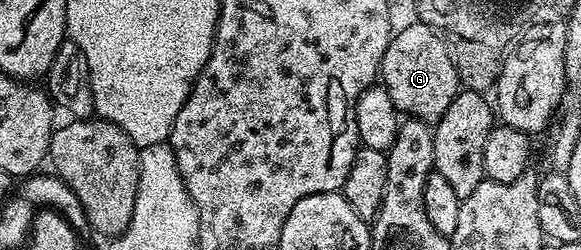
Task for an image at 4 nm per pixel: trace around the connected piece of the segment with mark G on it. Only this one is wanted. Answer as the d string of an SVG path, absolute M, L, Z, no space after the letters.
M417 19L412 23L401 29L399 26L393 32L382 55L379 80L401 114L435 123L446 115L446 107L454 103L456 94L460 92L460 77L445 38Z

